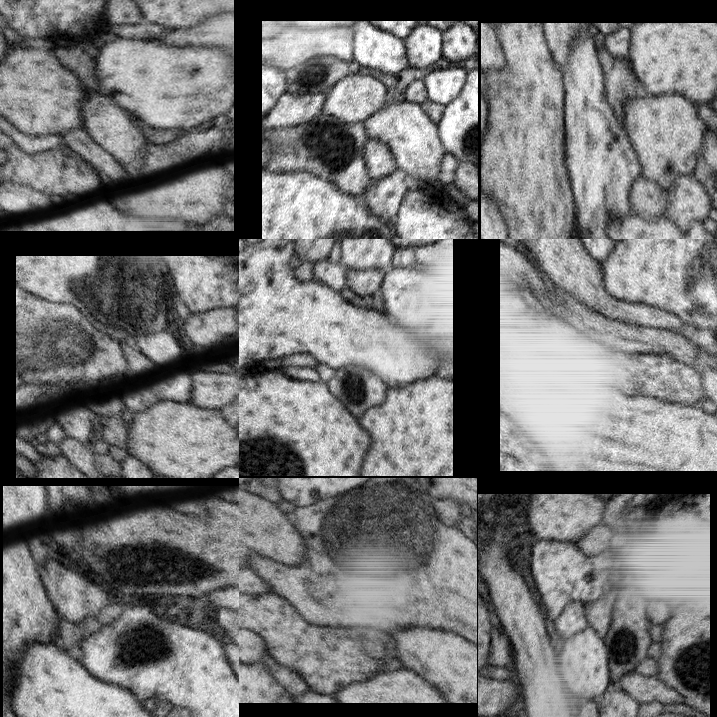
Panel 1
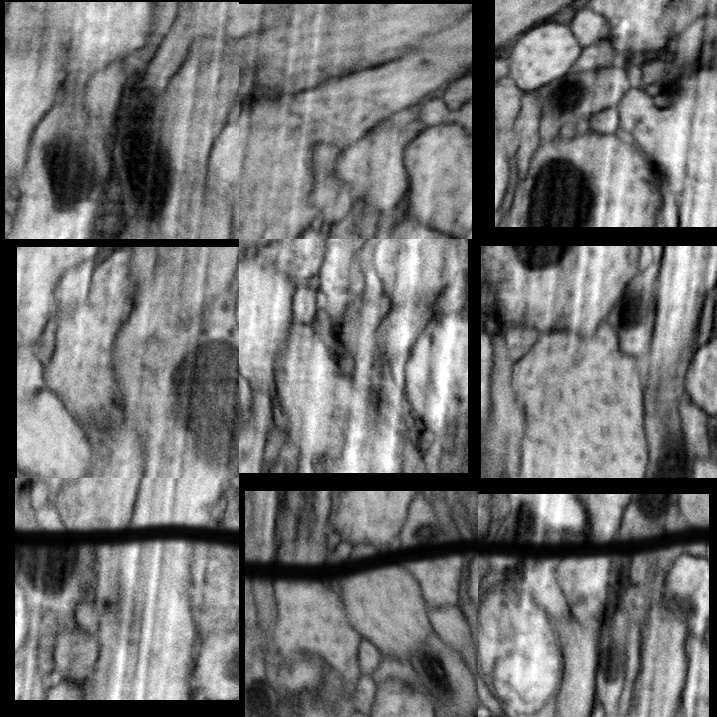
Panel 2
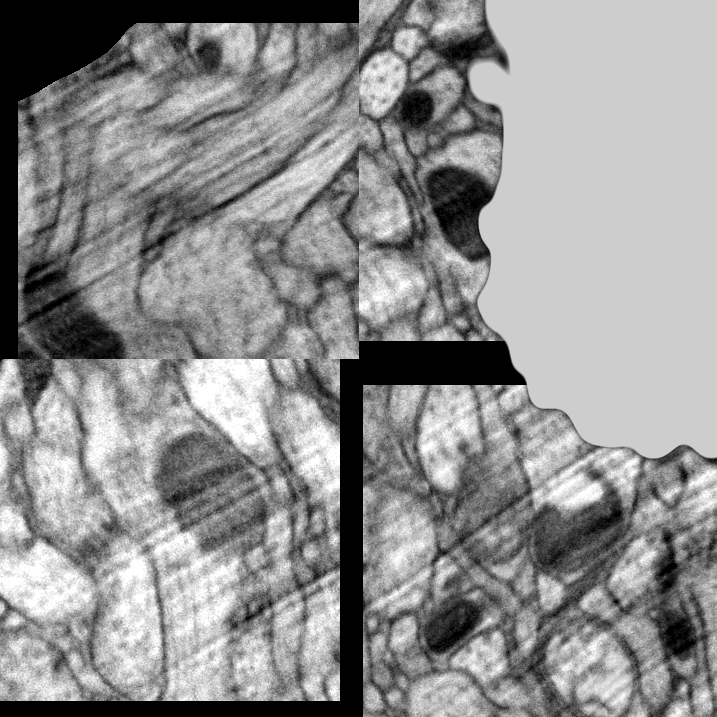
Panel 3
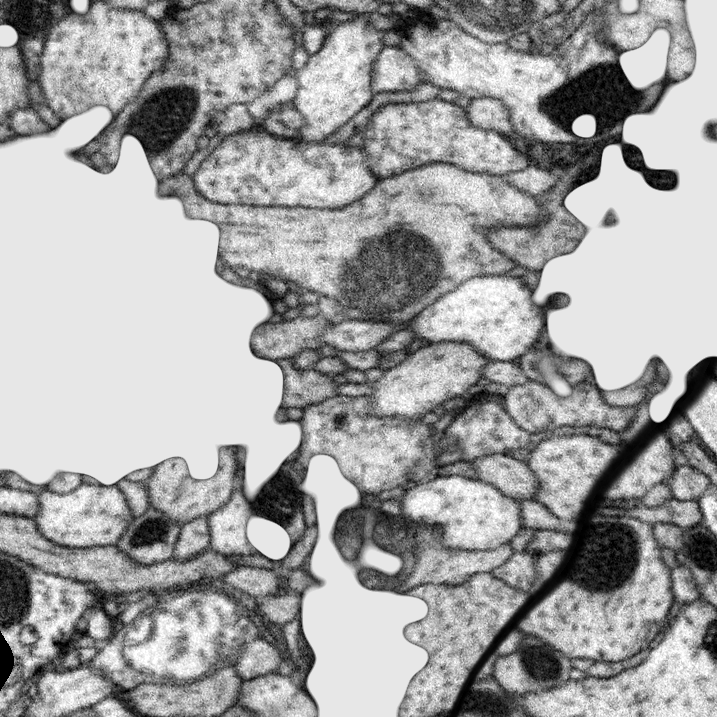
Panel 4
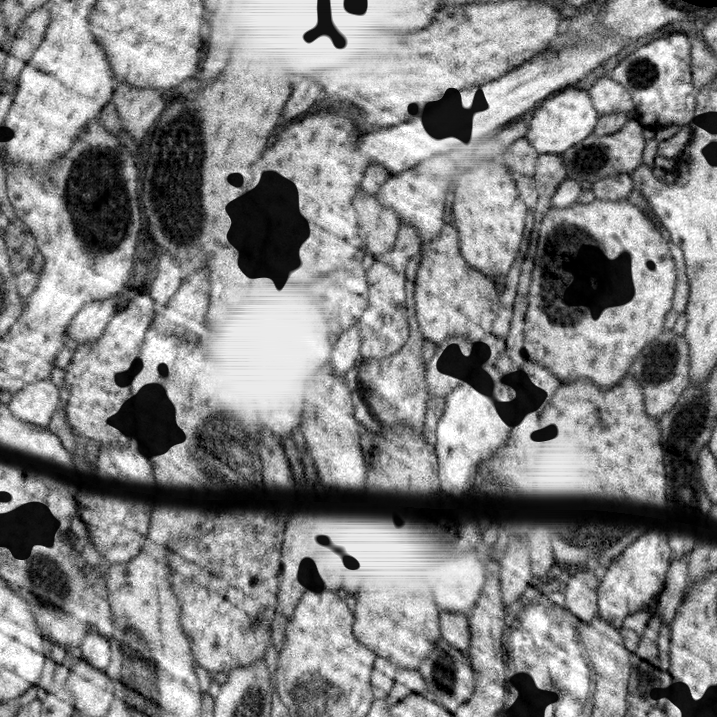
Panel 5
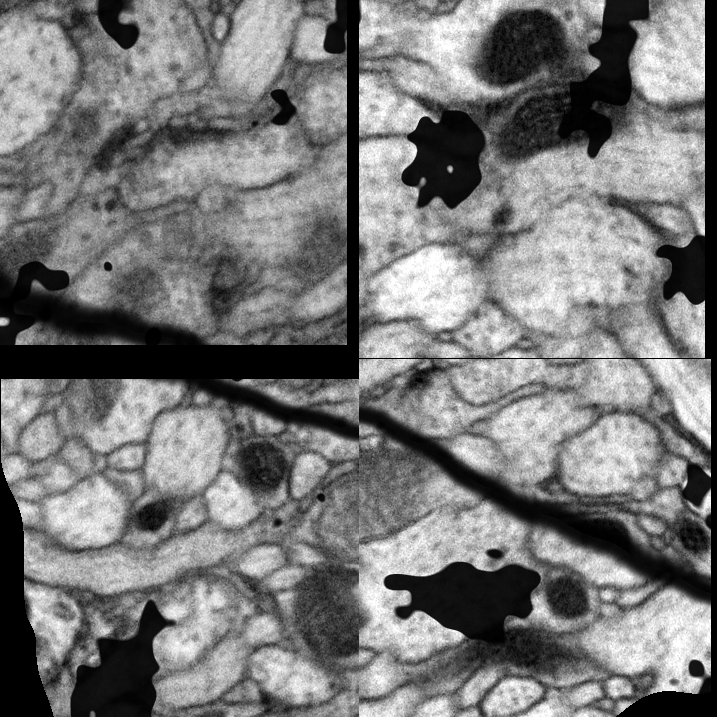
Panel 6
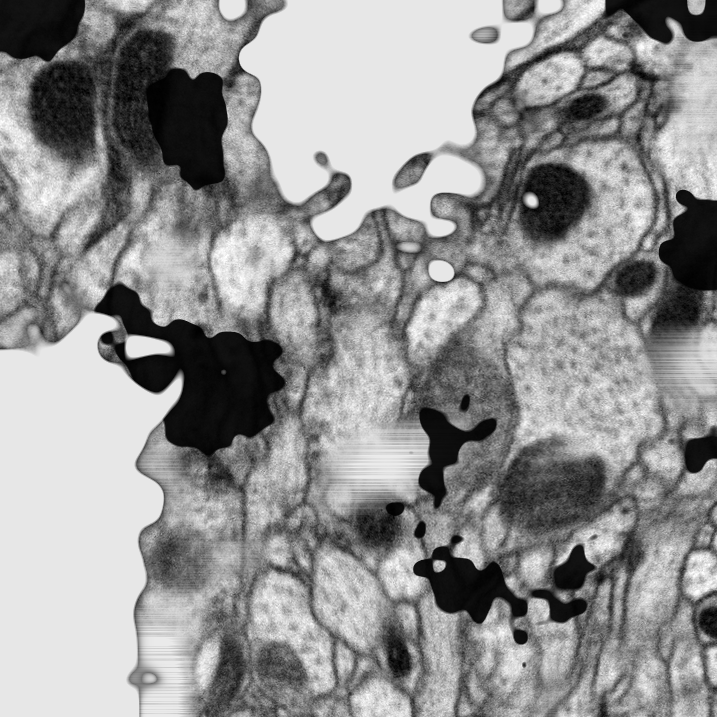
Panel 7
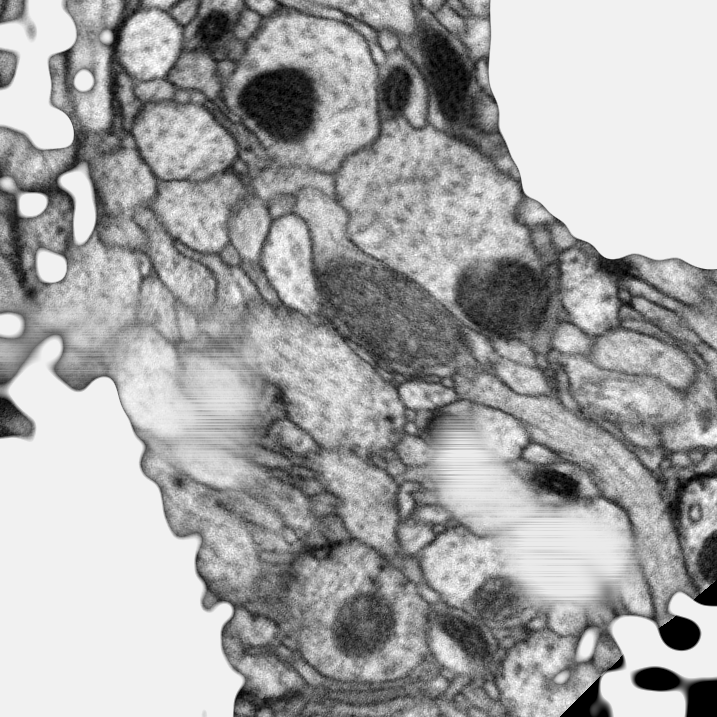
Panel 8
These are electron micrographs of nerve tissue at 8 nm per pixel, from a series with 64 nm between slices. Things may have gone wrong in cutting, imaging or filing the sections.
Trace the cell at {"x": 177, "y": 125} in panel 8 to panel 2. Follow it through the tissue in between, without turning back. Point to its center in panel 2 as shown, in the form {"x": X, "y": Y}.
{"x": 447, "y": 191}

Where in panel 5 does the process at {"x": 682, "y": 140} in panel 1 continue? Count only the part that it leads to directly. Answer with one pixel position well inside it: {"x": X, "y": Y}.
{"x": 418, "y": 196}

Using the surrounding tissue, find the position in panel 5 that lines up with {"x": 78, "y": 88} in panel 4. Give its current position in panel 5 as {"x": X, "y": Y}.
{"x": 2, "y": 667}

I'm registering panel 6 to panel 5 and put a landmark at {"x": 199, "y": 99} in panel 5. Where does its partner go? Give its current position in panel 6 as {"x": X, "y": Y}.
{"x": 627, "y": 115}

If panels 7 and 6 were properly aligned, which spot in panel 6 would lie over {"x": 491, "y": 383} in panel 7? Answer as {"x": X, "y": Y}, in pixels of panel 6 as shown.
{"x": 409, "y": 506}

